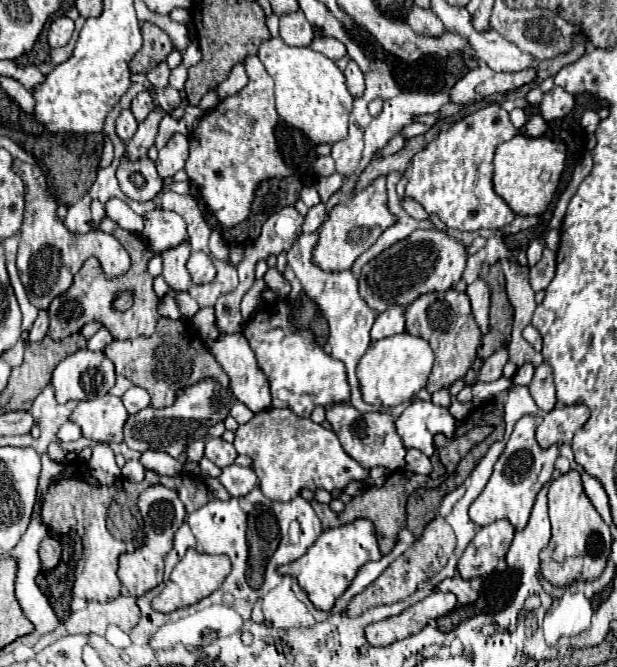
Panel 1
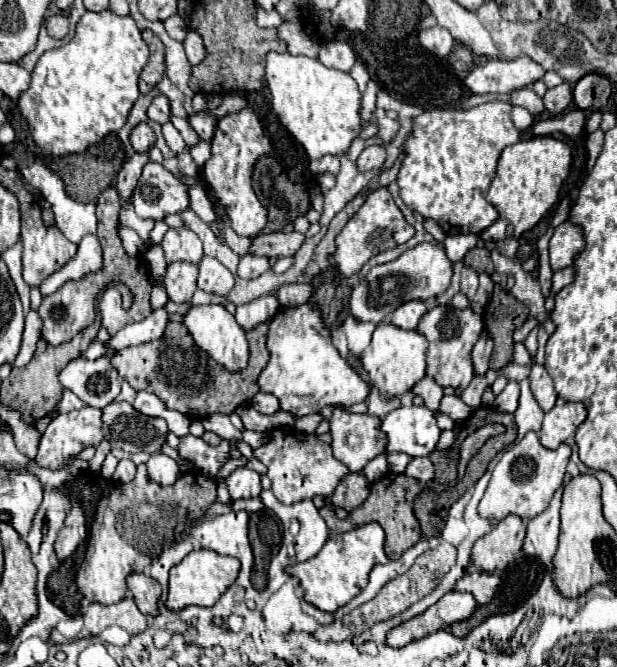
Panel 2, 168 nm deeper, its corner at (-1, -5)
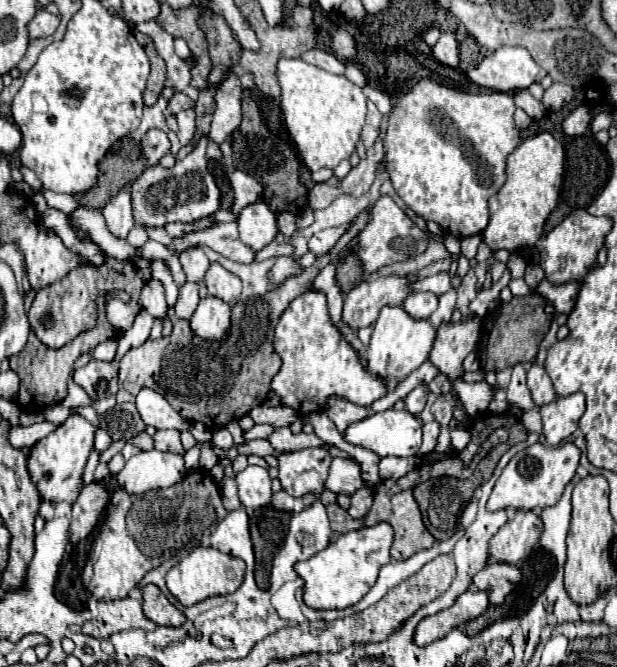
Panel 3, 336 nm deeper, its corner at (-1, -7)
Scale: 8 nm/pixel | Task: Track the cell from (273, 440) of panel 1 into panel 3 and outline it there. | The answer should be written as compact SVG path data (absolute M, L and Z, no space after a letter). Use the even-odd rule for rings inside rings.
M303 449L283 453L277 459L279 481L289 495L301 497L305 493L323 493L323 481L327 479L327 471L333 459L327 449Z

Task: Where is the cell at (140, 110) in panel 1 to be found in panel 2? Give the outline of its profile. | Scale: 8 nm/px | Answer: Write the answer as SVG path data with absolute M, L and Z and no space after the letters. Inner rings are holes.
M159 95L159 97L155 97L153 101L151 101L151 105L147 107L147 117L151 119L151 121L155 121L155 123L167 123L169 121L169 115L171 115L171 111L169 111L169 101L163 97L163 95Z

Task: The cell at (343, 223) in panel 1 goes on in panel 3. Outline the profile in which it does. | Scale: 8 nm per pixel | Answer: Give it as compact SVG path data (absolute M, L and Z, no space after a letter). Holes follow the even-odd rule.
M387 195L379 197L371 211L371 221L365 225L365 229L359 233L359 257L363 261L363 267L367 273L373 273L385 265L407 261L409 257L425 253L429 245L429 237L395 205L395 201Z

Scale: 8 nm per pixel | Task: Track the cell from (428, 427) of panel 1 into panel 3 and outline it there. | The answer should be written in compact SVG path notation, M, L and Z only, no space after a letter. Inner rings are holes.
M387 409L381 413L373 413L357 423L351 423L345 433L343 439L351 445L359 445L365 447L373 453L377 453L379 457L413 457L419 453L421 447L421 421L417 417L413 417L409 411L397 411L397 409Z

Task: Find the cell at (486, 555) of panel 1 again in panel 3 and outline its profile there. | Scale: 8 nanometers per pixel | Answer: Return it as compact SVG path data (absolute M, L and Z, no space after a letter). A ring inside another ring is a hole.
M517 511L489 543L489 553L501 563L519 565L539 543L543 521L535 511Z

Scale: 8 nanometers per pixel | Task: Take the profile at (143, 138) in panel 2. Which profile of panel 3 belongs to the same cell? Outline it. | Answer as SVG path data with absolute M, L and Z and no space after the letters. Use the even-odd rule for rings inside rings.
M151 129L143 137L143 151L145 151L149 165L157 165L161 161L161 157L165 157L171 151L171 141L163 131Z

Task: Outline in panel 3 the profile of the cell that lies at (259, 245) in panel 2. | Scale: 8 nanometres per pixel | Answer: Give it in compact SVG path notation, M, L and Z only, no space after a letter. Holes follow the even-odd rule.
M217 223L211 229L189 233L183 237L175 237L171 241L171 251L175 255L181 255L189 247L205 247L205 245L231 261L239 261L239 263L253 261L253 251L247 249L237 239L237 223Z

